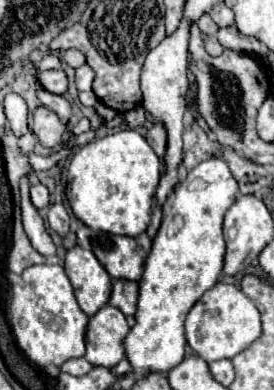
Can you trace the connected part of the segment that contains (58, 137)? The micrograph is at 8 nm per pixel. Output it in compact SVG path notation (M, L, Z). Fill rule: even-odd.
M38 106L32 114L32 132L38 136L42 146L56 148L64 142L68 134L68 126L56 116L56 112Z

